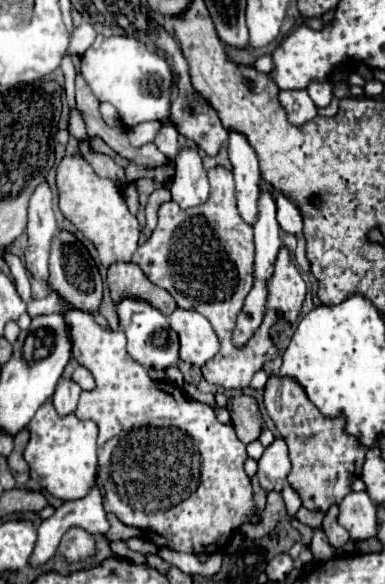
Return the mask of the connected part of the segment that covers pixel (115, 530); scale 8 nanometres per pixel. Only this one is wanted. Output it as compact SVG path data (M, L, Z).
M108 518L108 522L110 522L110 530L104 534L108 540L126 540L126 538L130 538L130 536L138 536L140 532L138 530L134 530L134 528L130 528L130 526L124 526L120 520L116 520L116 518Z

